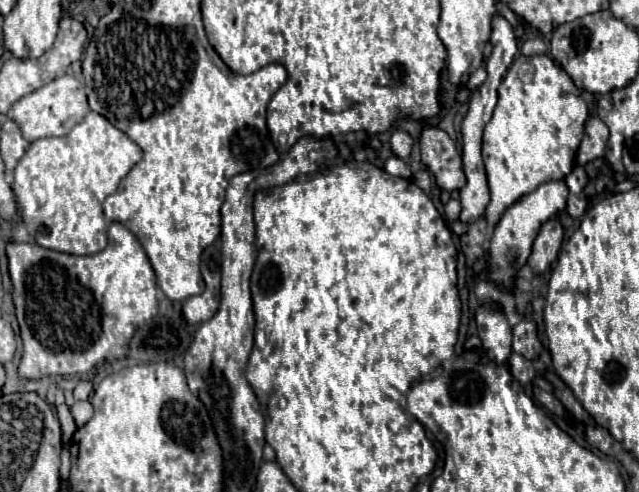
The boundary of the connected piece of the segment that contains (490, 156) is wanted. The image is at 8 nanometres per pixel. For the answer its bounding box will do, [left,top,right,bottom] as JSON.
[482,55,588,227]

